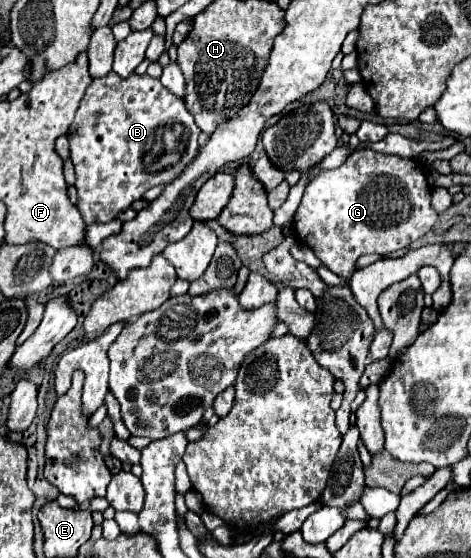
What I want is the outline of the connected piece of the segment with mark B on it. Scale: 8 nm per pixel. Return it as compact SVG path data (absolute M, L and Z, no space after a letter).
M110 72L104 78L92 80L66 136L70 142L70 158L76 170L76 190L80 200L78 210L84 222L88 224L110 222L116 218L118 212L128 210L132 202L140 200L148 188L174 182L200 150L200 144L198 144L200 128L194 124L194 118L190 116L190 112L186 112L184 102L174 98L160 84L160 80L150 78L148 74L146 76L132 74L126 80Z

